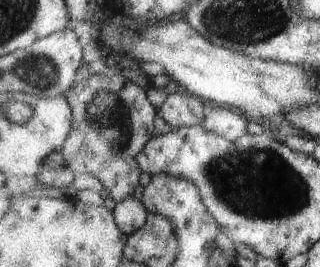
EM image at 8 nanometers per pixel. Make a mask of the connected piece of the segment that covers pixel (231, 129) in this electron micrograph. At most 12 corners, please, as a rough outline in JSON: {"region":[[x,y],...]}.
{"region":[[214,105],[204,126],[236,142],[250,120],[240,110]]}

